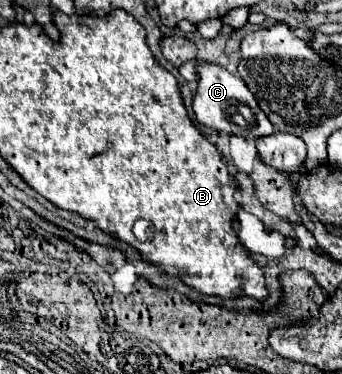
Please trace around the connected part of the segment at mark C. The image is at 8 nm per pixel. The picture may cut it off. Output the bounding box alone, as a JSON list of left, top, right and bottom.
[193,62,273,138]

